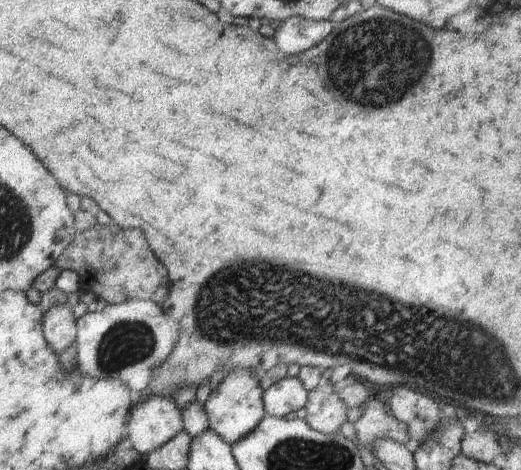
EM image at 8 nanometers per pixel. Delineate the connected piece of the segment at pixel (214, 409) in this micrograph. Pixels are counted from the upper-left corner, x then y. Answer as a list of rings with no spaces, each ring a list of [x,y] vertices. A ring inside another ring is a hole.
[[[235,367],[229,369],[218,387],[209,394],[204,403],[210,428],[219,433],[229,444],[238,443],[253,432],[267,416],[263,400],[264,390],[259,384],[259,374],[251,369]]]

